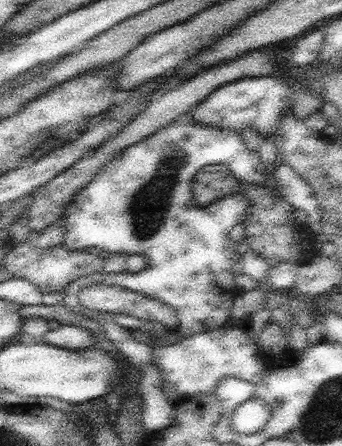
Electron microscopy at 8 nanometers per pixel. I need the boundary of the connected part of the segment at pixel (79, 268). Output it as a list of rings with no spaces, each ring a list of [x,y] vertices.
[[[29,239],[27,242],[16,244],[15,248],[4,258],[4,271],[12,274],[12,279],[25,279],[34,282],[40,287],[42,294],[57,293],[70,284],[70,282],[81,278],[82,276],[94,274],[104,270],[106,259],[94,254],[76,250],[68,250],[66,246],[59,245],[58,247],[38,250],[36,248],[36,240]]]

